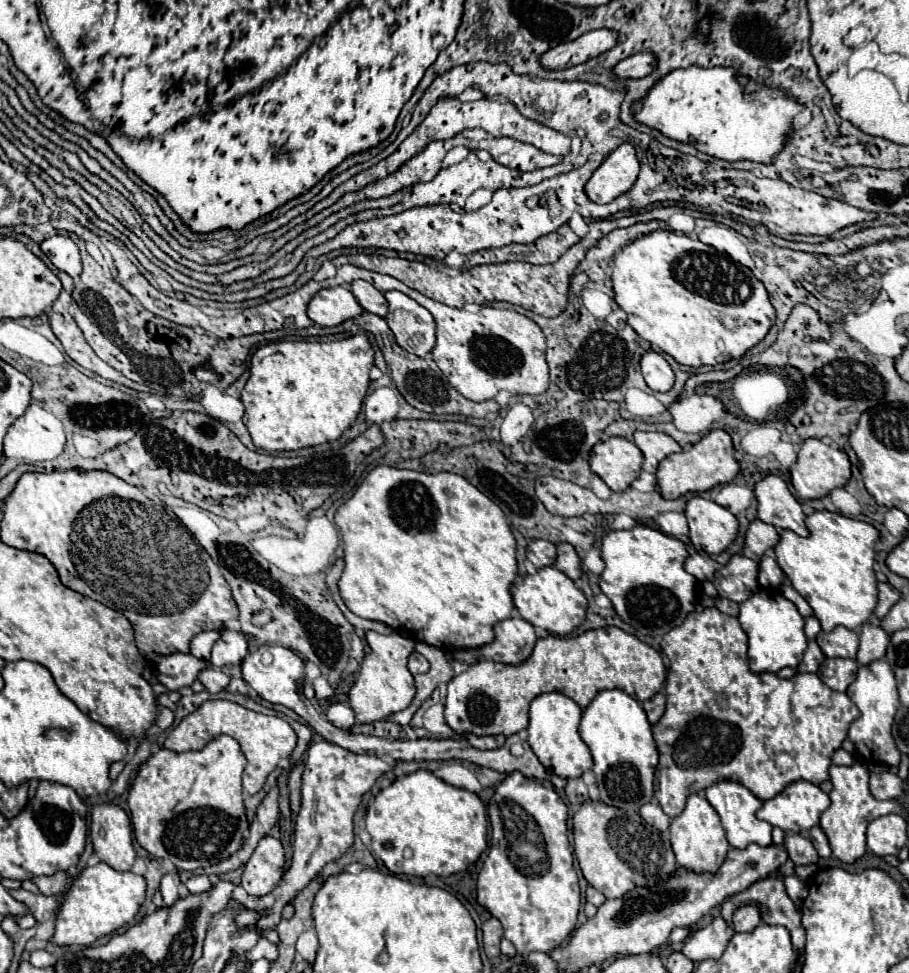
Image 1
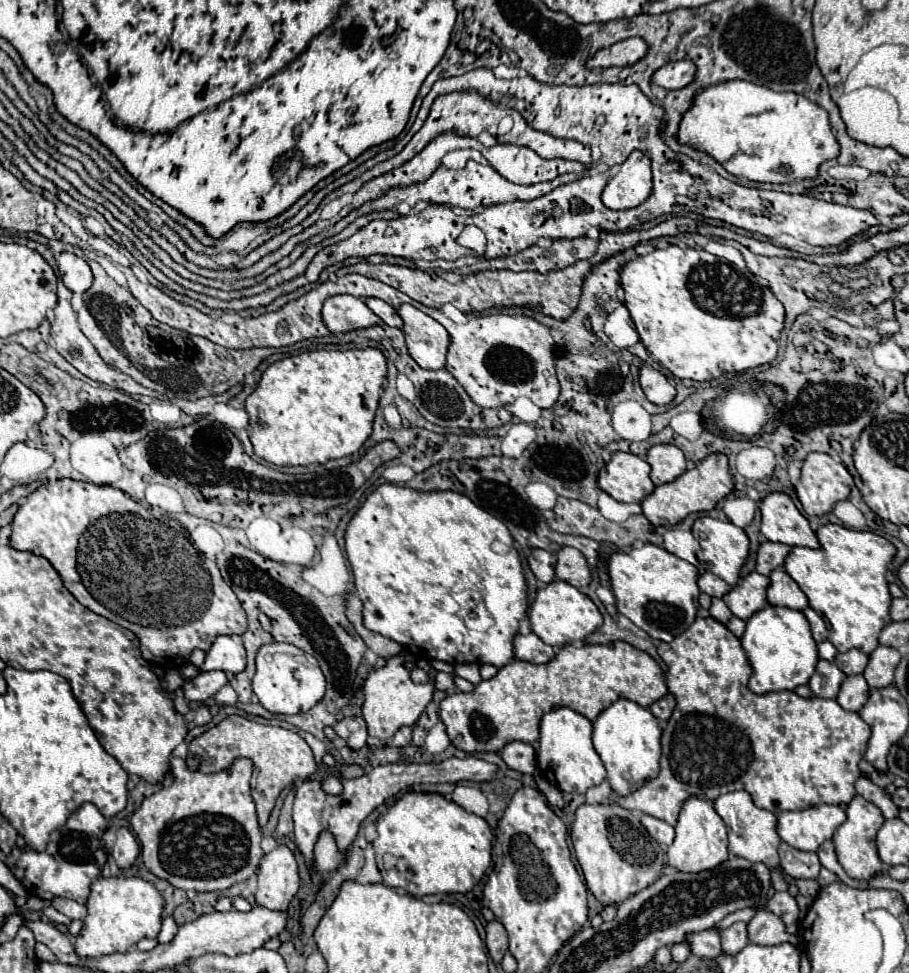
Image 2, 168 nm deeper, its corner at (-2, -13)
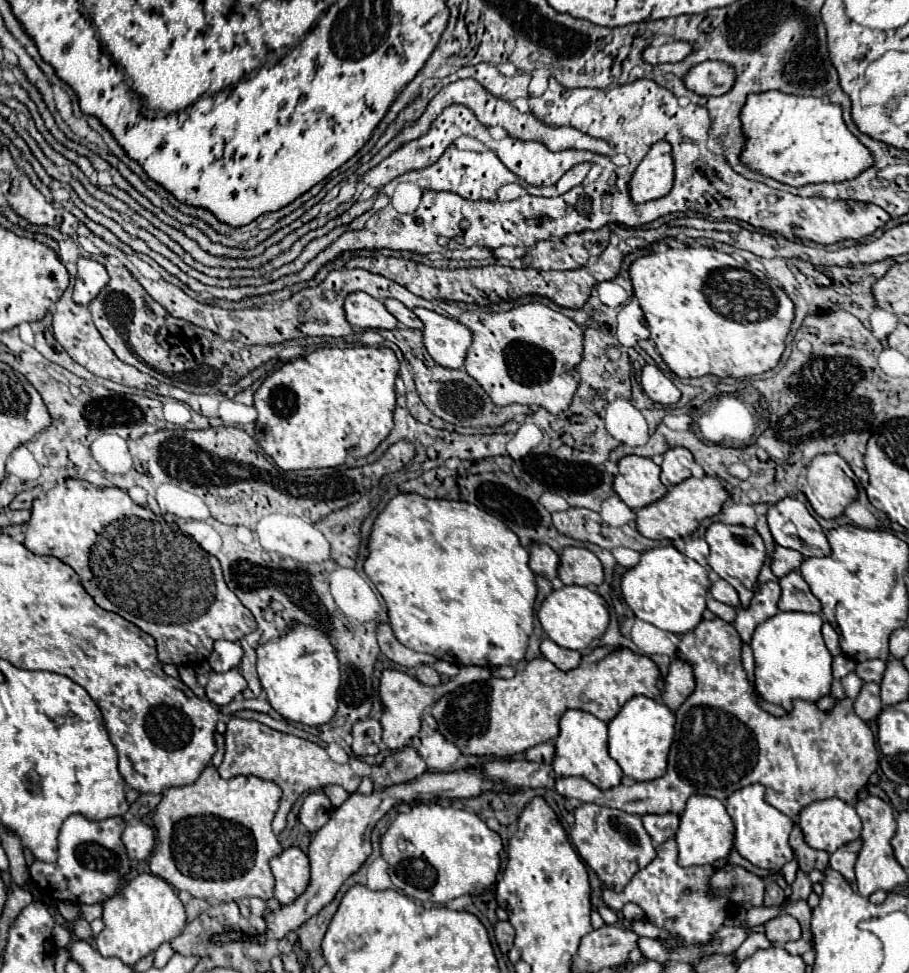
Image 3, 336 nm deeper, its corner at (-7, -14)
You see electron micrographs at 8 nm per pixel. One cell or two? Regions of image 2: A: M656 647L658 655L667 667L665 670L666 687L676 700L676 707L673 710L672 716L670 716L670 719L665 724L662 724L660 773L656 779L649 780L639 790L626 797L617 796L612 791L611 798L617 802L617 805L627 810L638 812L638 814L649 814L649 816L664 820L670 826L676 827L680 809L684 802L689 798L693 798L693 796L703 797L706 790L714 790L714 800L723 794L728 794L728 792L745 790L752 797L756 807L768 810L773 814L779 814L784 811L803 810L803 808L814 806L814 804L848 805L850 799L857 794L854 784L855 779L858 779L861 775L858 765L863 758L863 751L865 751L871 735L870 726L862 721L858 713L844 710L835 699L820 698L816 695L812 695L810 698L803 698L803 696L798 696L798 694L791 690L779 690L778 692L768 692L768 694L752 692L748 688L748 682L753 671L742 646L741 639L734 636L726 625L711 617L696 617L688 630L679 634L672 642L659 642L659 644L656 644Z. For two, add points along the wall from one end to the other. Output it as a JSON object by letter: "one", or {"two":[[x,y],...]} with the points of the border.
{"A":"one"}

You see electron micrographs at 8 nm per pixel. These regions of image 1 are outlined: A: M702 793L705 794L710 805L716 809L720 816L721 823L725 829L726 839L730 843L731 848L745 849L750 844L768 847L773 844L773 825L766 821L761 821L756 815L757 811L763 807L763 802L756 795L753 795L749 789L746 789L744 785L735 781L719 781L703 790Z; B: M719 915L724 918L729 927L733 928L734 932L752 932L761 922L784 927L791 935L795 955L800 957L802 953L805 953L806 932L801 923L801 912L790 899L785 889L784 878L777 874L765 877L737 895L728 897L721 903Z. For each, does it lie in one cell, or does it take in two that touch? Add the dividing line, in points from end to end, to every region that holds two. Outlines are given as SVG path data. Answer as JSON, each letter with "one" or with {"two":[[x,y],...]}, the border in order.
{"A":"one","B":{"two":[[763,921],[759,908],[755,904],[744,904],[733,913],[731,919],[733,927]]}}

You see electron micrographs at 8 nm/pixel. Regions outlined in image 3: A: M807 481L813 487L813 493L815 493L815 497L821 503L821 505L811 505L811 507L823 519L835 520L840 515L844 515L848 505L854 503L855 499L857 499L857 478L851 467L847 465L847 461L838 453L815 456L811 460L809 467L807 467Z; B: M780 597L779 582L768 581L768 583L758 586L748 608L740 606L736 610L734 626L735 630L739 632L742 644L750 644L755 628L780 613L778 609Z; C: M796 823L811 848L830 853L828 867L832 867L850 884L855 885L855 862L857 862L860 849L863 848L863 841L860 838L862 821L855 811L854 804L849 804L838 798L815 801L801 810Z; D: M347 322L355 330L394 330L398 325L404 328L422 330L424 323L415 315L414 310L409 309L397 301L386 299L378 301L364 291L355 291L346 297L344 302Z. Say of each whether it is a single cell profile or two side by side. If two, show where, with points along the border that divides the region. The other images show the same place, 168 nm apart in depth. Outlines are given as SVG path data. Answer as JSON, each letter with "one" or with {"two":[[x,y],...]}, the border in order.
{"A":"one","B":"one","C":{"two":[[859,838],[843,844],[830,853]]},"D":{"two":[[383,302],[382,304],[399,324]]}}

